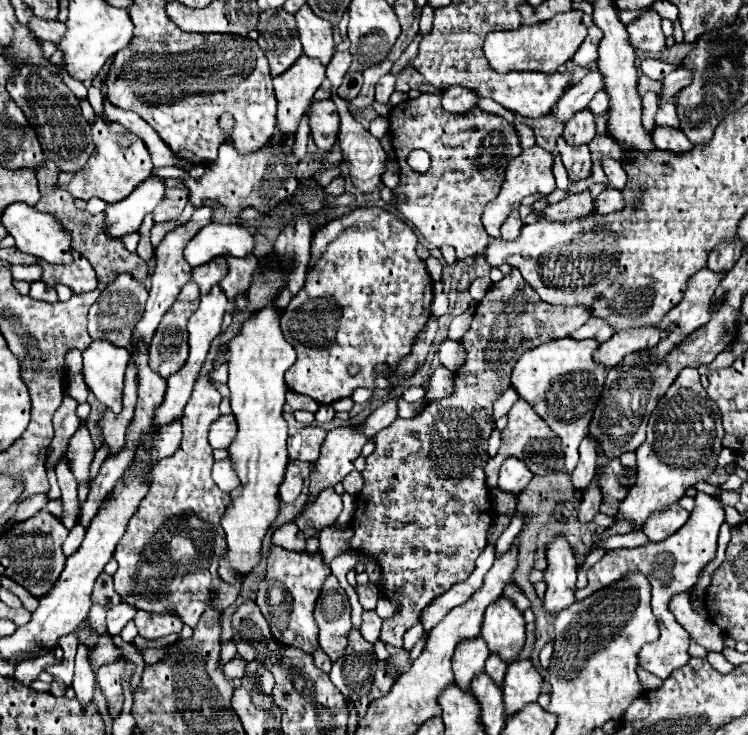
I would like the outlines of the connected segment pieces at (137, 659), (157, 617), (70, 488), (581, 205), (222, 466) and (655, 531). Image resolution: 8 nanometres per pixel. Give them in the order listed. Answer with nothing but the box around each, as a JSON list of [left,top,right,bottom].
[[113,635,145,690],[133,610,183,640],[55,456,77,530],[535,190,595,222],[213,456,239,492],[643,504,689,542]]

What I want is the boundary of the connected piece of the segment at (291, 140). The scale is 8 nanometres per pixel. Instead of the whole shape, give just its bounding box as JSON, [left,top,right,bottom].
[185,114,299,224]

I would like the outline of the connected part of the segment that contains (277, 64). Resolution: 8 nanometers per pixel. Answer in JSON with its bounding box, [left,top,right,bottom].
[257,8,301,76]

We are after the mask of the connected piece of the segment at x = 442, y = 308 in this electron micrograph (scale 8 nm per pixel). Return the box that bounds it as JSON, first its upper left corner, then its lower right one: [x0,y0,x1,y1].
[431,294,449,316]

